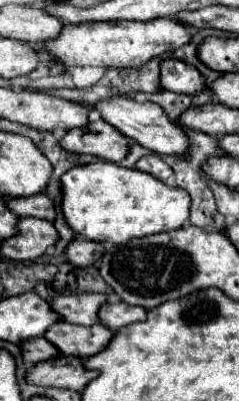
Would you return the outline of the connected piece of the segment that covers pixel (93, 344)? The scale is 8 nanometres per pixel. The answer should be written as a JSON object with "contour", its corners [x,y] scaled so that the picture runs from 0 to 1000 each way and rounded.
{"contour":[[[238,800],[222,815],[205,815],[205,825],[188,825],[180,840],[205,855],[222,855],[222,865],[238,865],[247,885],[372,880],[372,885],[322,885],[331,895],[364,895],[414,880],[464,850],[473,830],[423,805],[347,815],[347,810],[297,810],[297,805]]]}

